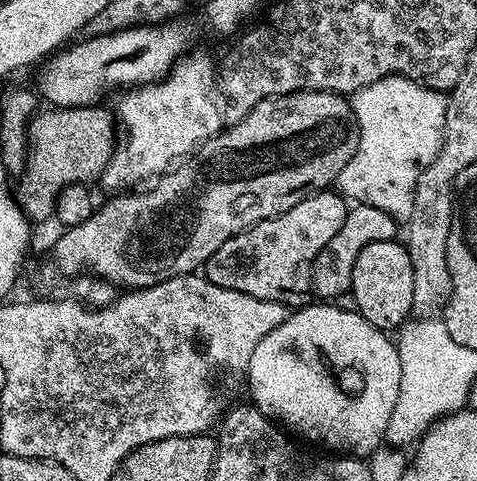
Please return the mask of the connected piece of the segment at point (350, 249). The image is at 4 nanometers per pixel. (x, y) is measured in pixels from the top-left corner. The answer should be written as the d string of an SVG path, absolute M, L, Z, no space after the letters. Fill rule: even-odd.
M355 204L348 211L345 222L341 225L341 230L329 238L329 246L317 254L313 262L313 274L311 275L311 286L314 295L323 302L335 302L340 298L346 297L351 291L353 282L353 262L357 262L357 254L365 250L373 242L385 242L386 240L396 239L397 221L383 210L377 210L377 206L368 204Z

